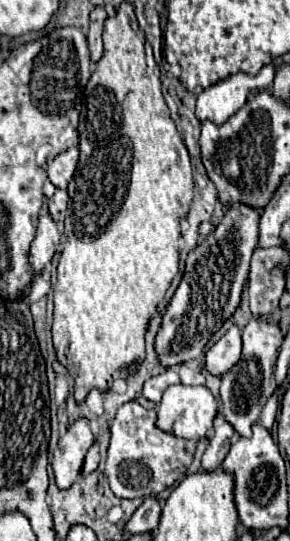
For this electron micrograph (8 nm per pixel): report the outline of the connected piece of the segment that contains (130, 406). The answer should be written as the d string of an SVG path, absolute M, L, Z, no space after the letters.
M127 402L119 408L111 424L111 442L107 456L107 478L115 496L119 498L149 498L173 486L193 462L197 448L195 440L177 438L157 428L157 412L143 408L139 402Z

